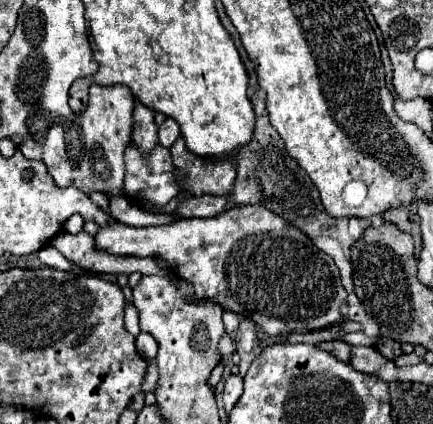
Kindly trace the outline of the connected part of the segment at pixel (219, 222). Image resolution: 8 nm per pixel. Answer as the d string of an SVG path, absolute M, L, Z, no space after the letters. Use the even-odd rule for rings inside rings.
M233 206L213 218L181 218L169 226L133 228L121 222L101 228L95 236L95 248L107 254L123 256L159 256L167 262L169 272L193 284L197 298L213 298L225 310L233 310L243 318L253 320L271 338L287 338L291 332L319 330L343 318L341 306L347 302L347 290L339 278L339 268L333 258L311 244L299 230L275 216L267 208Z

